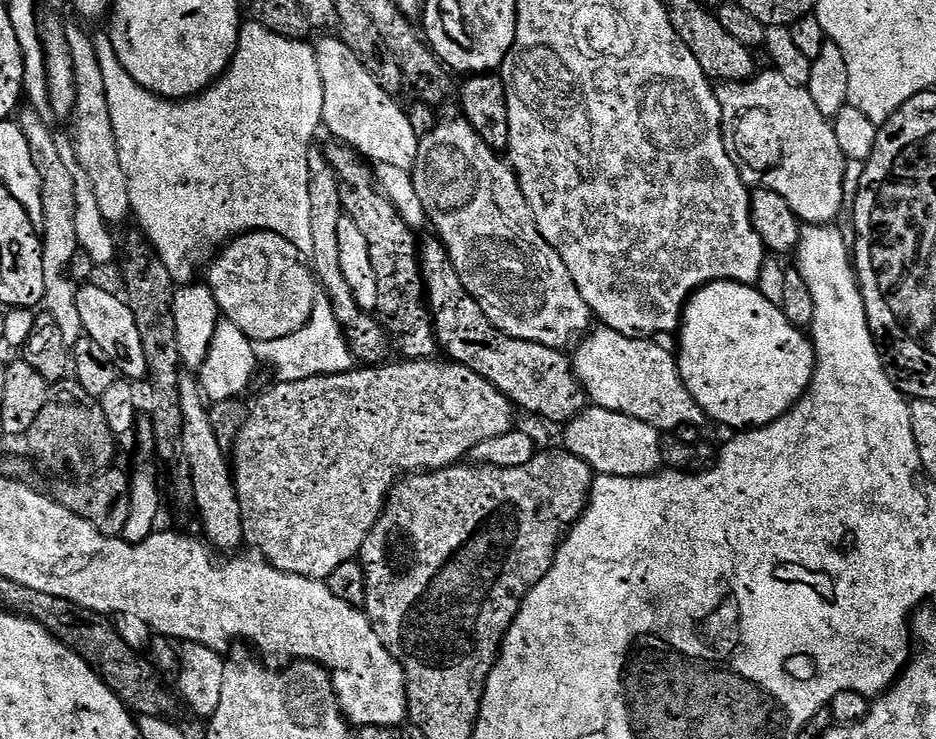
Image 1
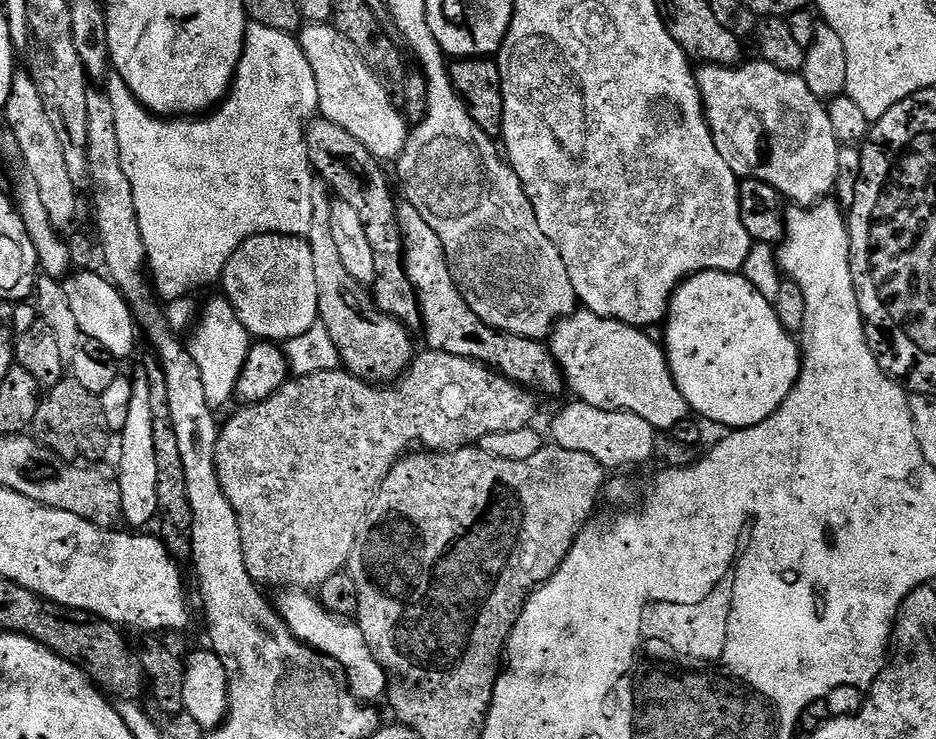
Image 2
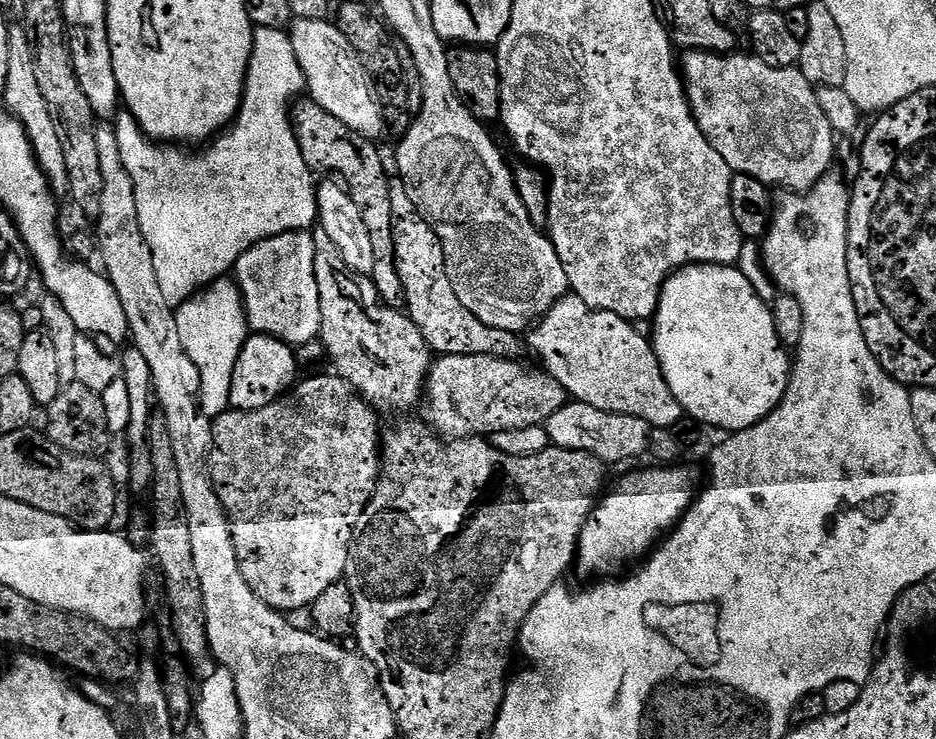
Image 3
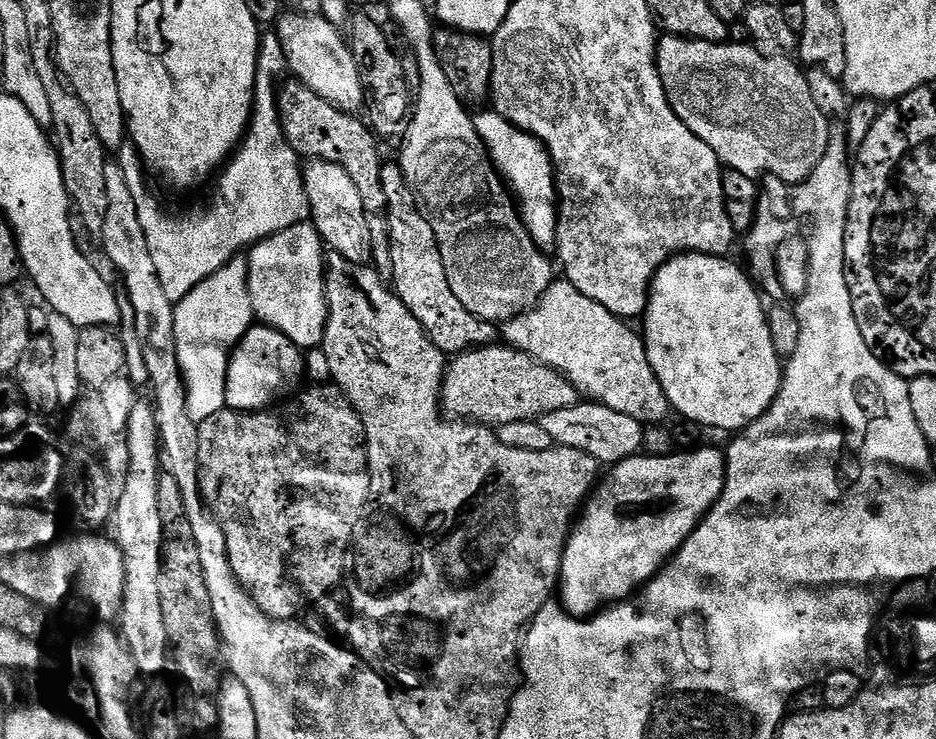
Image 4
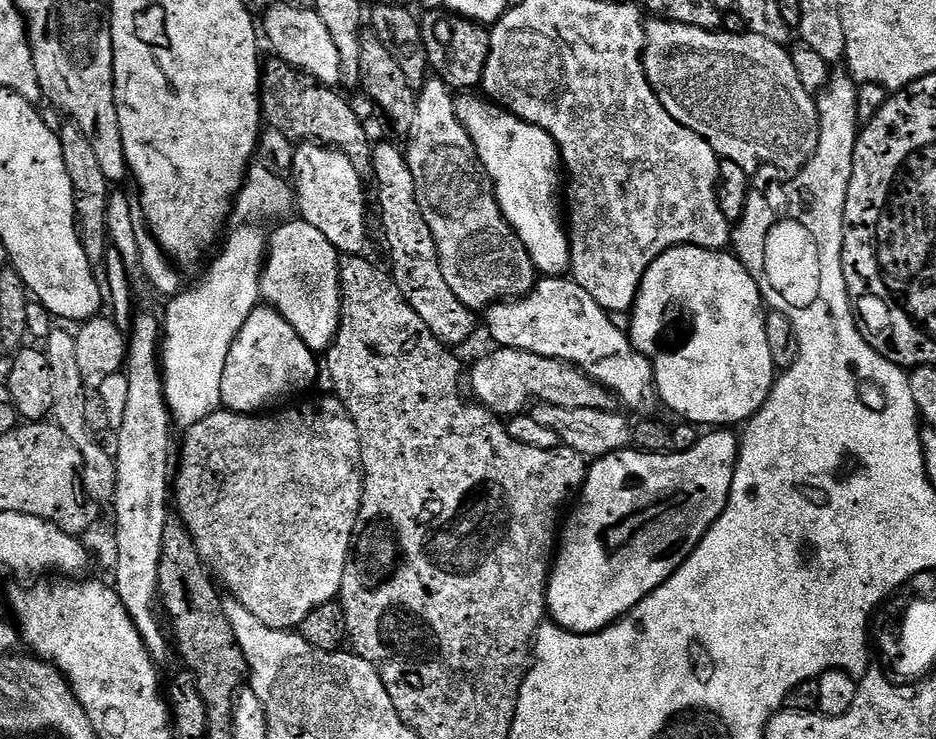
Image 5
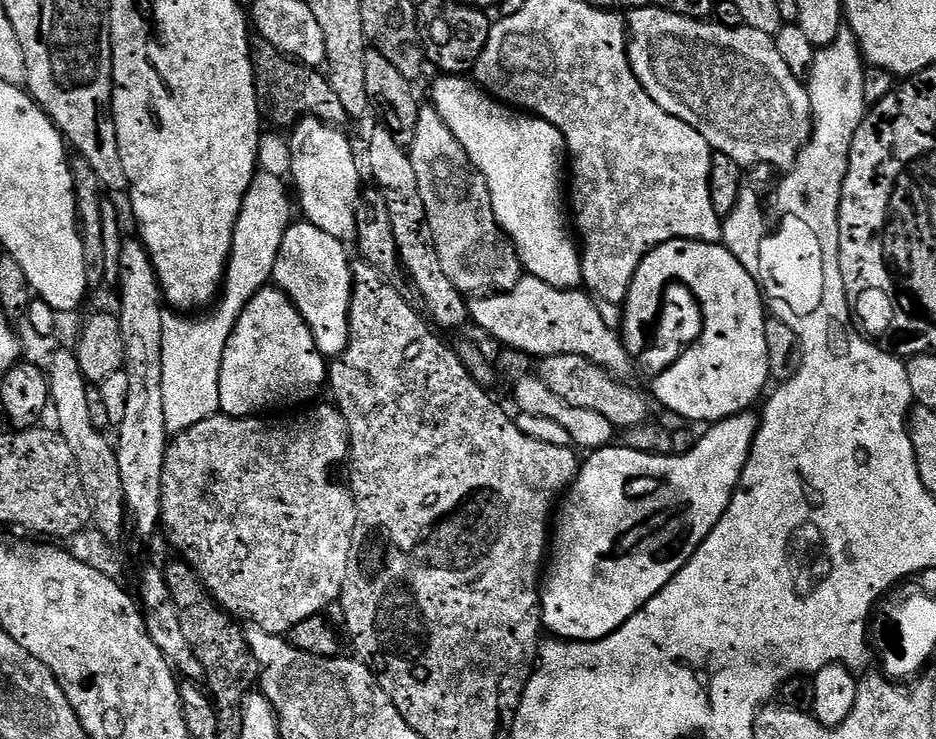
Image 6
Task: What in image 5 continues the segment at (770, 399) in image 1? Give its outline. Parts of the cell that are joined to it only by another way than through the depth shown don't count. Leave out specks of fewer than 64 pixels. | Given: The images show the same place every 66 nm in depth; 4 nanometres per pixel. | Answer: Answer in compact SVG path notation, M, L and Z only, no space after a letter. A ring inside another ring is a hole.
M683 244L681 248L668 248L663 252L660 257L654 261L650 266L650 270L646 270L646 274L642 278L640 283L640 289L636 295L636 302L632 306L630 316L636 319L636 342L633 346L640 344L640 348L644 348L644 352L648 352L648 356L656 356L656 370L654 372L660 372L660 387L657 389L659 399L672 412L677 412L681 421L693 424L695 426L703 426L702 424L708 424L704 426L737 426L743 425L745 422L751 420L752 415L758 411L760 407L766 402L766 398L772 392L772 385L778 375L778 369L774 366L774 362L770 358L770 346L766 343L766 326L764 325L764 317L766 315L766 305L764 303L764 297L760 294L760 286L754 282L754 278L746 270L746 266L741 262L735 254L728 250L713 250L711 248L699 248L693 244Z

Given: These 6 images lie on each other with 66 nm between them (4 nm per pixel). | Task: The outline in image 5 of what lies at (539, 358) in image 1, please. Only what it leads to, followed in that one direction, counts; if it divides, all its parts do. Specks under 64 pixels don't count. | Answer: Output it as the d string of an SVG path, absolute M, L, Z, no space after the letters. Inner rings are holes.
M377 143L372 150L370 176L371 179L376 179L376 196L380 199L380 224L384 227L384 240L388 243L388 256L392 259L390 275L398 290L402 290L414 314L418 314L418 318L426 322L434 338L449 346L466 343L476 332L477 313L458 302L458 294L450 290L450 285L442 274L438 246L434 242L434 234L430 234L430 226L426 226L426 218L422 218L414 174L410 174L407 155L401 149L399 152L392 144Z

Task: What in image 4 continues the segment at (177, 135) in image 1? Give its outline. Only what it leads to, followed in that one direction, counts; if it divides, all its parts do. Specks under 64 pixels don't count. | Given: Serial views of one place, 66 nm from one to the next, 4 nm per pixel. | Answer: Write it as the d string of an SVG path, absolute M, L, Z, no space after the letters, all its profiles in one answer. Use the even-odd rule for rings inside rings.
M275 34L261 35L248 131L244 133L240 147L232 153L219 173L212 201L192 217L171 216L164 212L159 198L144 181L146 168L136 147L126 142L119 150L118 163L124 171L126 186L130 186L130 194L134 194L138 222L142 222L142 234L146 234L146 246L150 248L154 270L158 270L158 282L162 282L162 290L174 306L186 298L186 294L190 294L198 282L210 278L210 274L220 270L235 256L251 249L265 236L273 236L309 219L302 160L284 137L276 101L278 85L285 79L287 72L288 63L282 42Z

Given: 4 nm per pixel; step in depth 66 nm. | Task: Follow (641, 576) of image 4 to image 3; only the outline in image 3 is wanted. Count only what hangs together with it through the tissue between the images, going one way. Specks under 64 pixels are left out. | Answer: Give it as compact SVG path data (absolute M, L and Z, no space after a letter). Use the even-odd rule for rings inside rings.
M681 466L652 467L656 468L644 468L622 477L620 485L593 507L592 516L580 535L578 549L578 568L580 564L586 575L612 578L623 573L627 560L647 557L688 513L698 495L695 474Z

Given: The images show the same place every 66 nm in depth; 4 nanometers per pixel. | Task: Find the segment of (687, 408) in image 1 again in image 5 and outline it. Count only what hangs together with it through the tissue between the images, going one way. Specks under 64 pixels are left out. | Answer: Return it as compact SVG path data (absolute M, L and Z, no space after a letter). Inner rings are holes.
M549 276L537 279L532 291L521 296L519 300L509 300L493 304L487 309L488 332L492 335L493 345L502 348L516 348L520 352L538 354L542 358L554 358L555 360L567 360L576 368L581 368L594 382L608 389L621 405L629 408L629 413L637 412L637 417L648 418L658 408L658 393L655 384L649 380L652 373L650 364L640 353L635 352L629 340L629 333L615 324L613 317L605 312L582 286L578 286L571 278Z

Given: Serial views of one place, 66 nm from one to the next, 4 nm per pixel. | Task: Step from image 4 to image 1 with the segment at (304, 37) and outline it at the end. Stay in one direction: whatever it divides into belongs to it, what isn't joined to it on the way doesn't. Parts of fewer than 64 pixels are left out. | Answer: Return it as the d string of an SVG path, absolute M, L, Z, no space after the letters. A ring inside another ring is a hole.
M328 34L325 40L315 41L318 72L322 74L324 99L323 127L341 144L349 144L365 161L386 166L402 166L409 170L416 165L420 138L410 126L407 111L393 93L382 90L366 70L366 66L339 35Z

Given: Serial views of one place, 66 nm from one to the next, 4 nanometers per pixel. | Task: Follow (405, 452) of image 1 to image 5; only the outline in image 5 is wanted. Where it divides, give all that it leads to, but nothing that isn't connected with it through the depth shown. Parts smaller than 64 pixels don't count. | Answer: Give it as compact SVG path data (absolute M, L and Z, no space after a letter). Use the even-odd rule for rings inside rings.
M497 347L492 351L496 352L482 357L472 368L471 395L501 418L519 416L533 402L562 406L566 410L611 412L617 407L618 401L608 389L567 360L542 358L516 348ZM334 394L308 400L297 408L285 407L271 414L245 414L217 410L202 422L190 426L183 433L184 445L180 448L180 469L174 472L174 508L181 522L192 536L198 554L208 565L213 577L222 585L223 591L236 600L258 622L274 630L296 630L300 623L318 606L335 601L340 594L342 574L346 570L348 552L352 548L352 536L356 533L356 523L360 513L360 503L364 493L364 474L360 466L360 435L346 410L346 406Z

